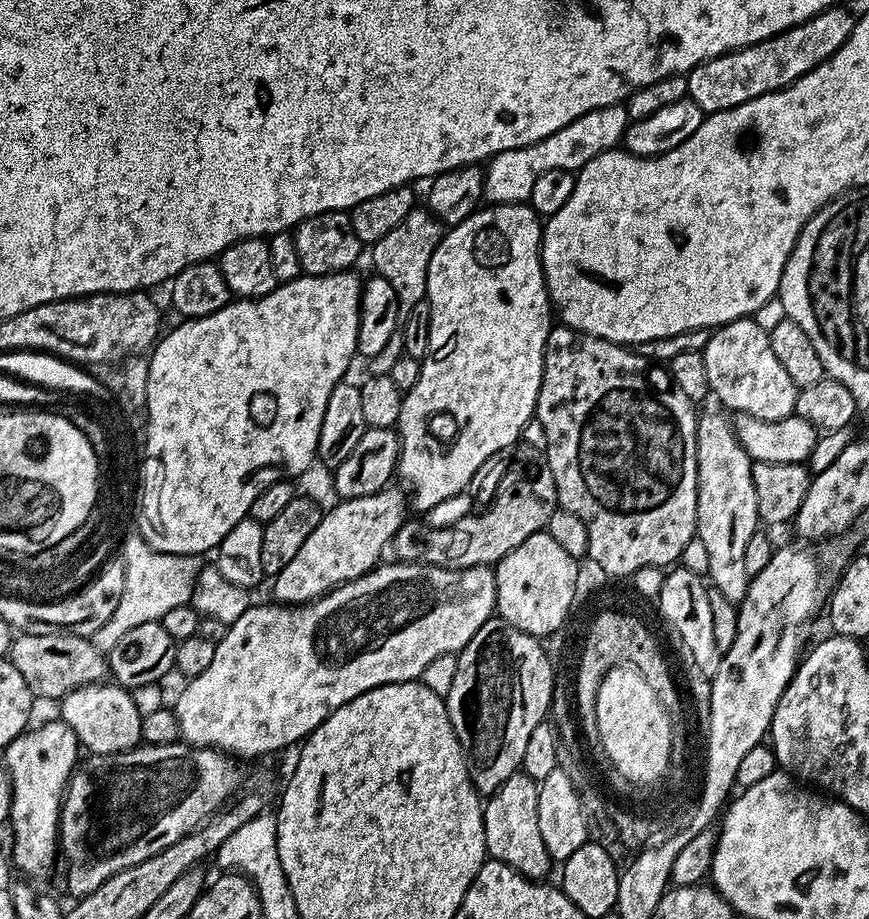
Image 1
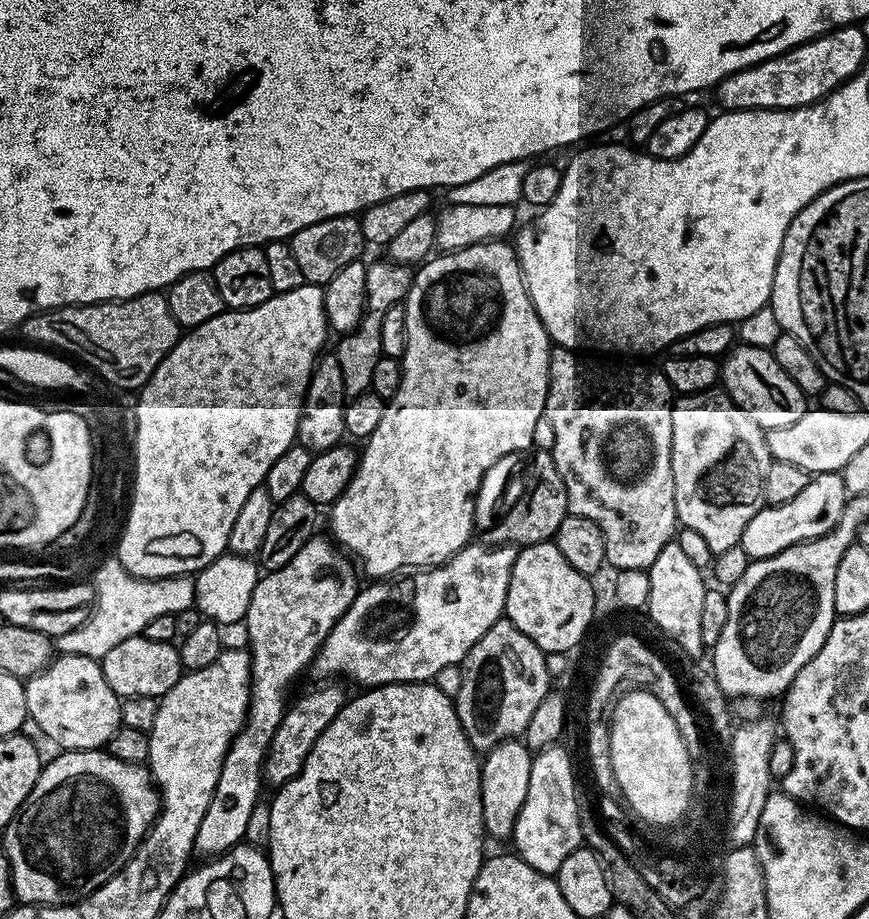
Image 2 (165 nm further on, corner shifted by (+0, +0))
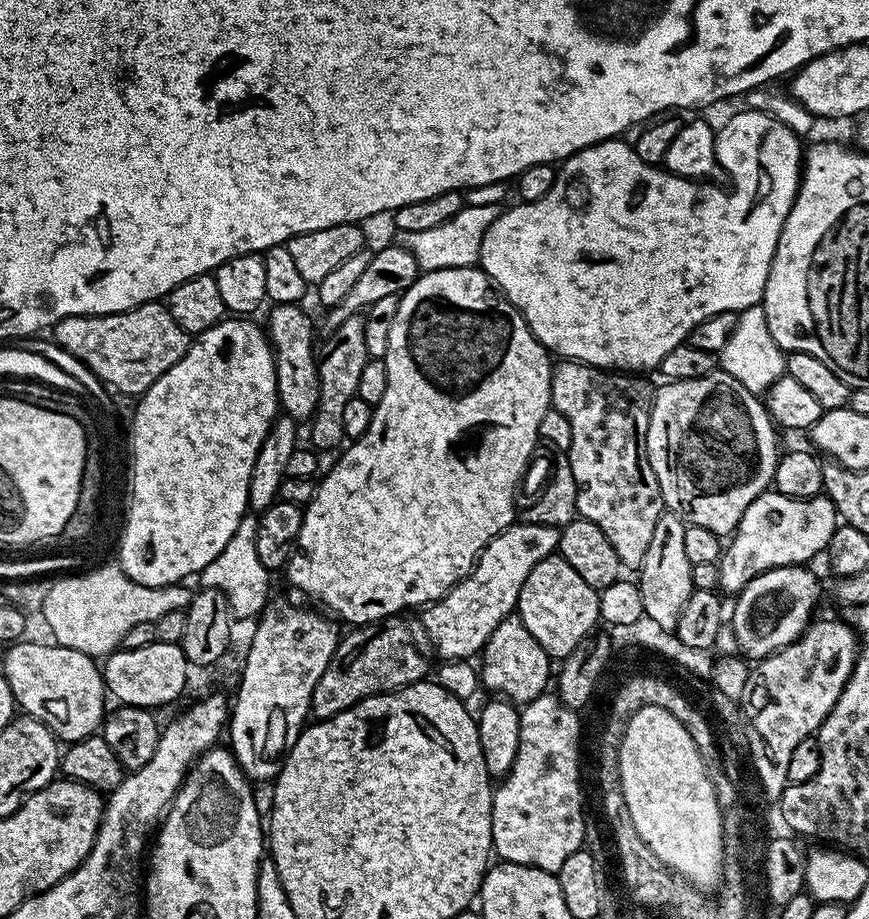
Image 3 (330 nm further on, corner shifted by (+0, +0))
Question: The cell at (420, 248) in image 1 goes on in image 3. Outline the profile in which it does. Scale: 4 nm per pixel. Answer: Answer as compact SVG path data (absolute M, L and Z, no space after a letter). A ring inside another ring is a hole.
M357 314L346 318L342 326L331 329L327 333L328 341L324 348L318 352L318 376L320 378L320 397L318 406L310 421L312 427L311 447L339 449L345 443L346 437L342 430L342 417L346 415L346 406L350 398L354 398L358 390L358 377L362 375L362 369L370 359L368 347L364 341L364 316Z

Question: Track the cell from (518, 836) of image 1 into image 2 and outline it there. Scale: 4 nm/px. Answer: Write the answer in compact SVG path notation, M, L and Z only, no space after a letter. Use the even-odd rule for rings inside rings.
M523 739L503 740L483 757L480 765L480 797L484 830L489 837L507 841L511 837L522 802L526 802L526 790L530 786L530 766L533 753L528 751Z

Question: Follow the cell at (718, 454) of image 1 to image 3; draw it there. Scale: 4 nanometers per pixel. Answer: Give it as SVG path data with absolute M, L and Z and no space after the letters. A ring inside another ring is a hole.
M723 370L702 378L669 380L661 385L661 388L655 389L652 398L646 450L650 466L654 466L654 474L658 478L664 507L680 517L685 525L702 527L721 538L731 537L739 526L743 512L759 495L769 491L774 478L778 459L777 429L768 415L765 401L757 393L746 390L738 378Z

